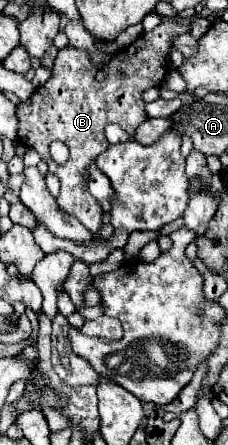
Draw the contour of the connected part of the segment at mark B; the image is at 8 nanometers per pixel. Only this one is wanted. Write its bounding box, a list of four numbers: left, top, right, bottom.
[16,20,190,240]

